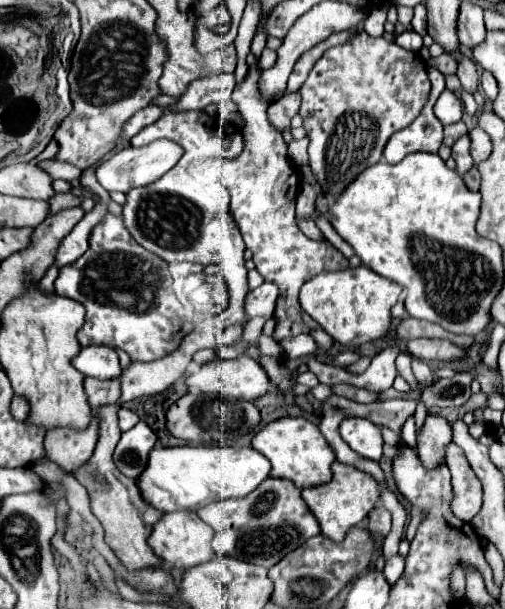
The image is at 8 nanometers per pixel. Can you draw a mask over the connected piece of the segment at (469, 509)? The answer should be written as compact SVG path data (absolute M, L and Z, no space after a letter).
M449 443L445 447L445 461L451 469L453 487L455 487L455 503L451 503L451 509L461 521L471 523L483 503L481 501L481 495L483 495L481 481L477 479L471 465L467 463L463 449L455 447L455 443Z

